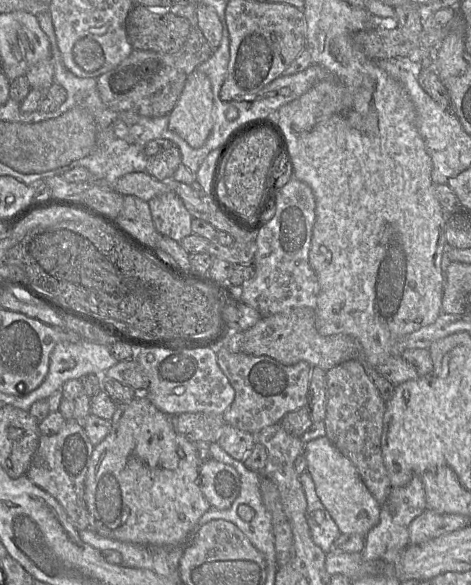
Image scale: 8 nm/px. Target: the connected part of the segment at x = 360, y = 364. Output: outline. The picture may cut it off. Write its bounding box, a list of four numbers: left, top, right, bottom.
[301,361,392,505]

